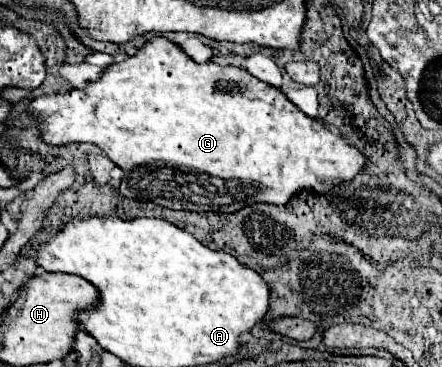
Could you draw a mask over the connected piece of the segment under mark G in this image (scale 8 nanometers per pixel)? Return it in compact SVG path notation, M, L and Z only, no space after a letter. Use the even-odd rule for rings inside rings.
M156 36L150 42L146 42L144 48L140 48L134 56L112 64L110 68L106 68L100 76L100 80L90 82L86 88L82 88L84 96L80 96L80 88L74 88L70 92L64 94L48 94L48 96L38 96L32 100L30 110L42 118L40 130L42 130L42 138L52 144L52 146L60 146L60 144L80 144L80 142L94 142L102 148L102 152L124 170L124 178L120 184L120 192L126 198L136 198L136 200L150 200L154 204L160 204L164 208L170 210L192 210L192 212L220 212L220 214L232 214L238 212L250 204L258 204L258 202L266 202L266 204L276 204L276 206L284 206L286 202L290 202L290 198L294 198L296 194L308 192L308 194L326 194L330 192L334 186L338 186L338 182L346 182L350 178L354 178L362 166L366 166L366 154L362 154L362 150L358 150L356 146L350 146L348 140L344 136L340 136L340 132L336 128L328 128L324 126L318 118L312 118L308 114L304 114L294 102L290 102L290 98L280 90L274 88L262 80L258 80L256 76L252 76L248 70L244 68L236 68L236 66L222 66L214 60L198 64L194 62L178 44L170 42L164 36ZM154 162L164 162L170 164L174 168L164 168L164 172L168 176L162 176L160 170L156 170L152 164Z

